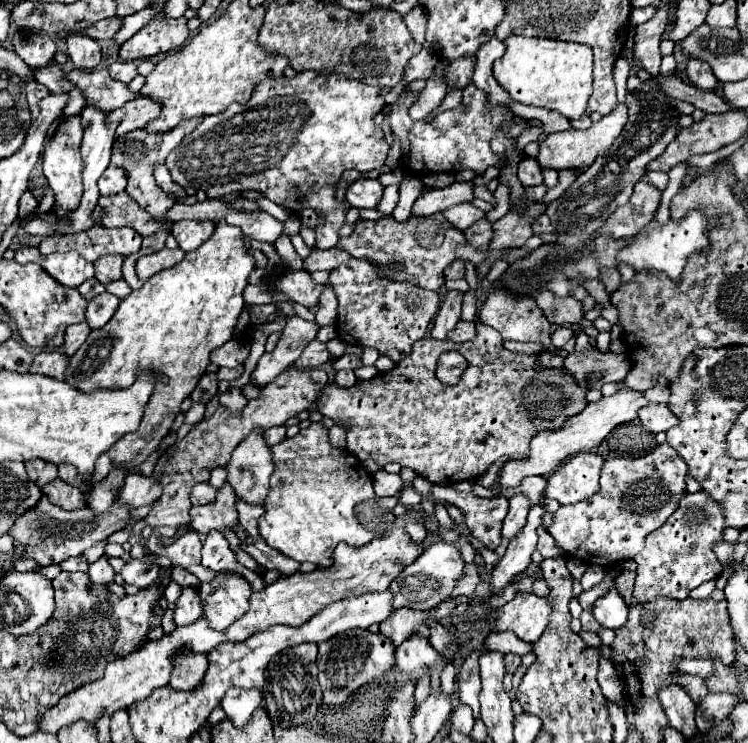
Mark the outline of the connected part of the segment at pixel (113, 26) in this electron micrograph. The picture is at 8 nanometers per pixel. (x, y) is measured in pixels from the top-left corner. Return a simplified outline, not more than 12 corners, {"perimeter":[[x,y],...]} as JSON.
{"perimeter":[[122,17],[94,23],[82,33],[98,41],[114,39],[122,27]]}

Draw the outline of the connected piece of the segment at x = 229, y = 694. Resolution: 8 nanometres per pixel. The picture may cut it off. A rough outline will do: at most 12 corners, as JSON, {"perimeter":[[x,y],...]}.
{"perimeter":[[230,687],[222,699],[226,717],[242,727],[262,703],[258,689]]}

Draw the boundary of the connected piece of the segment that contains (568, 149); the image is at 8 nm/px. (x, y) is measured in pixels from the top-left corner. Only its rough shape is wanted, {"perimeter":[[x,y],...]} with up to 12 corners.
{"perimeter":[[626,105],[590,129],[550,133],[540,167],[588,169],[620,135]]}

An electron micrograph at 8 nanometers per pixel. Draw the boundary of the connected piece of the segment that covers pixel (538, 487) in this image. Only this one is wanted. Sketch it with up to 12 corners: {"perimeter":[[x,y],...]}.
{"perimeter":[[526,477],[514,489],[500,489],[500,497],[526,495],[530,507],[546,487],[544,477]]}

